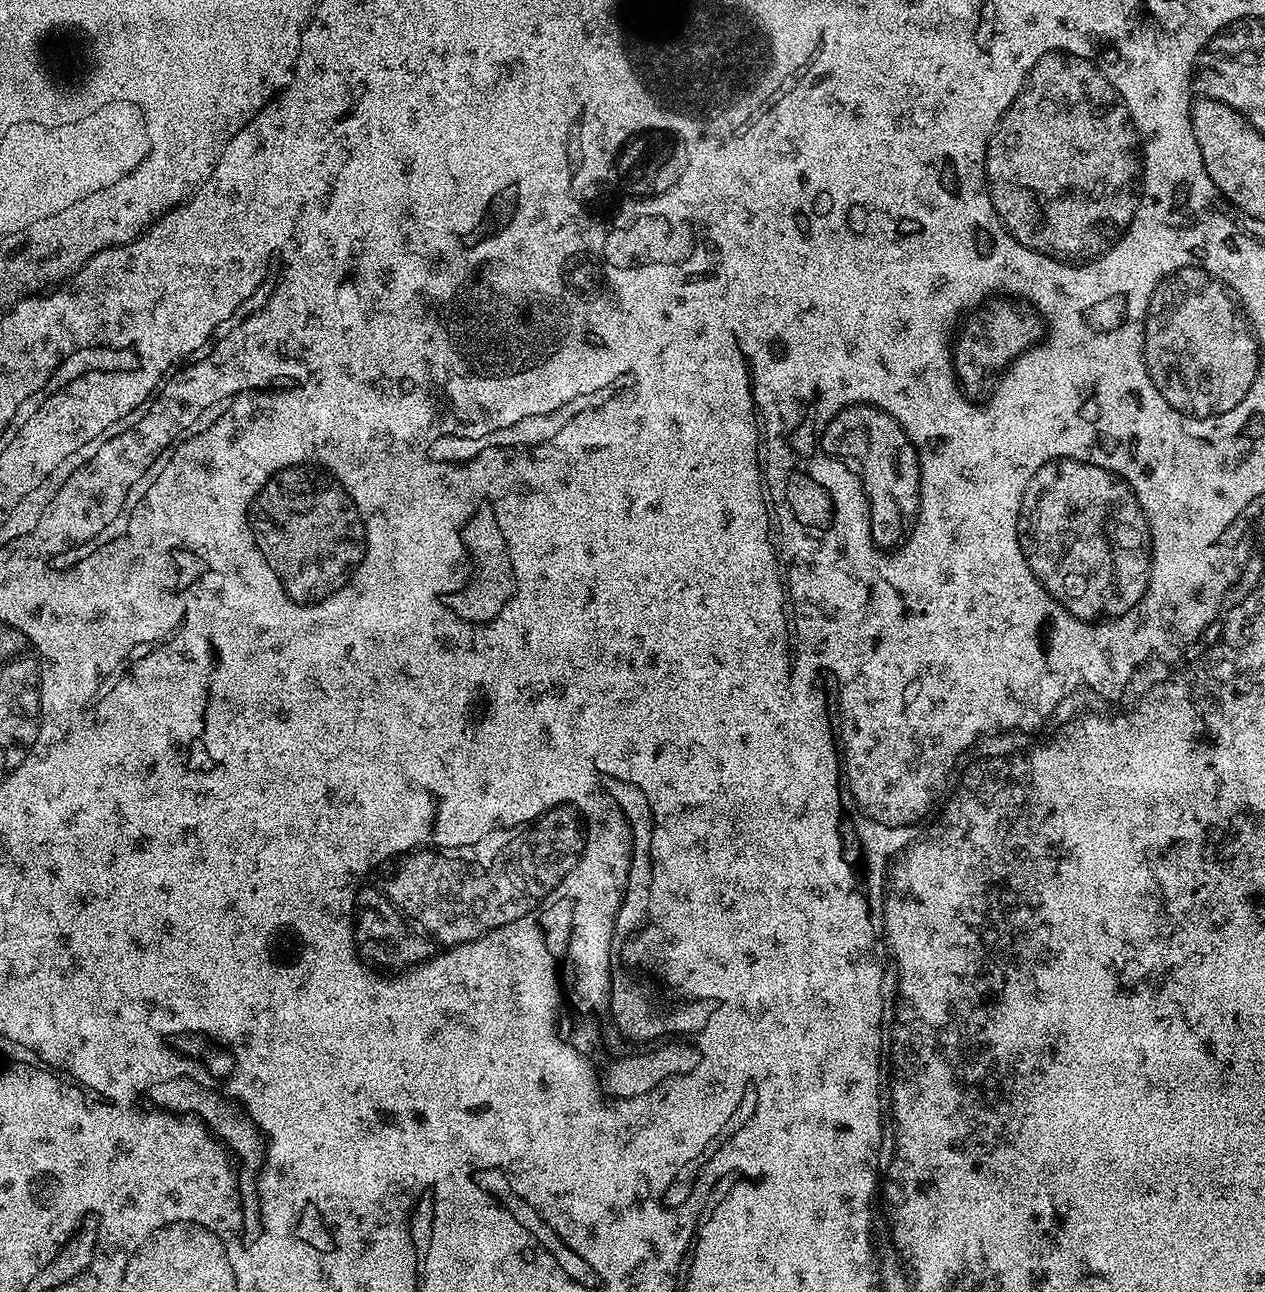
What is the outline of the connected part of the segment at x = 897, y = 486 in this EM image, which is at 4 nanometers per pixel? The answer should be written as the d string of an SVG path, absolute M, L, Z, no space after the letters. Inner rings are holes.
M848 400L848 404L840 404L840 408L816 428L812 449L815 456L828 460L828 464L836 464L843 476L852 476L854 490L860 491L864 500L864 520L868 520L868 544L872 544L872 552L883 560L900 556L900 552L912 544L912 536L916 536L916 528L920 528L924 517L924 452L920 452L920 444L912 440L912 432L908 432L904 420L900 420L892 408L876 404L876 400Z

